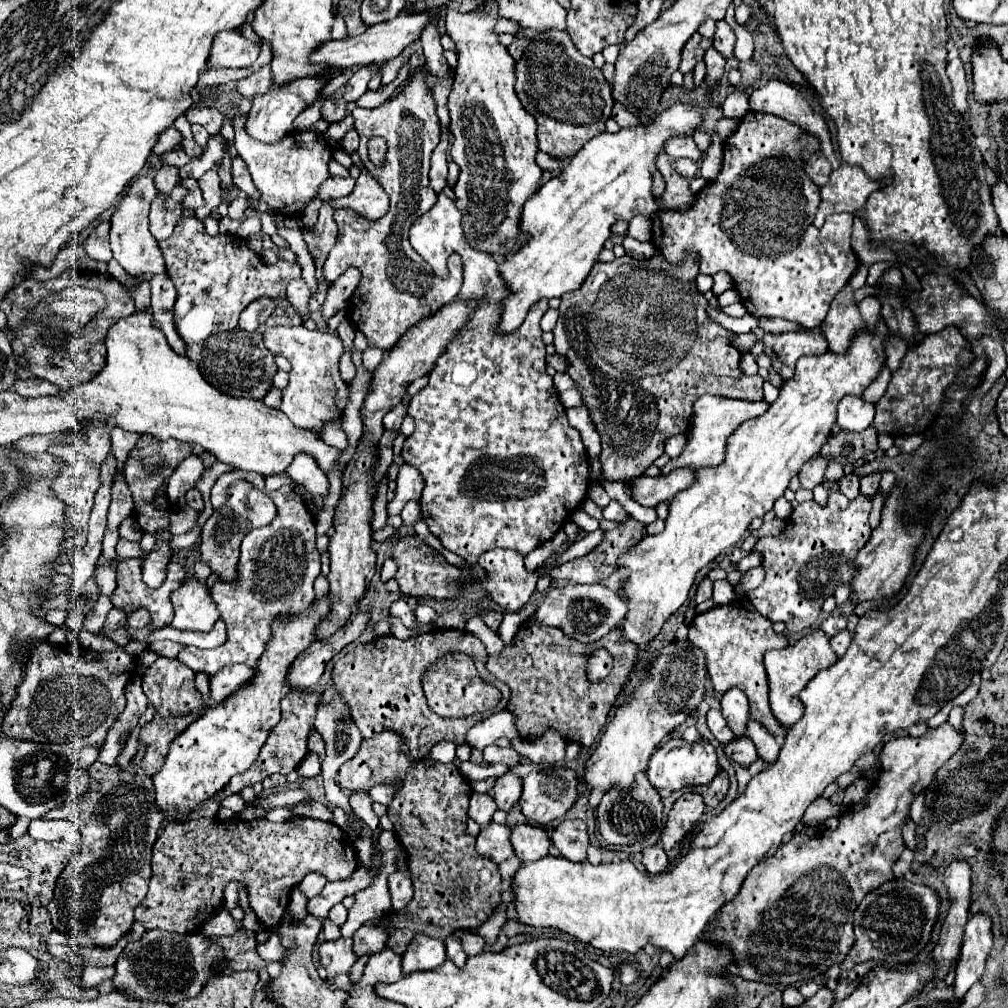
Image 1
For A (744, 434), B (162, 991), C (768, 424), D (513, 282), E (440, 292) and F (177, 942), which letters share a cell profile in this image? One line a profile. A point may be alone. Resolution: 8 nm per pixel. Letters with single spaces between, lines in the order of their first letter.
A C
B F
D
E

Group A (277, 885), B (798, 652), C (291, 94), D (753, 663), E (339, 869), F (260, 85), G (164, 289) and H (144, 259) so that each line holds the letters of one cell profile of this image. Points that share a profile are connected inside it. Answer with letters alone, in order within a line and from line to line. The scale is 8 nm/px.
A E
B
C
D
F
G
H

